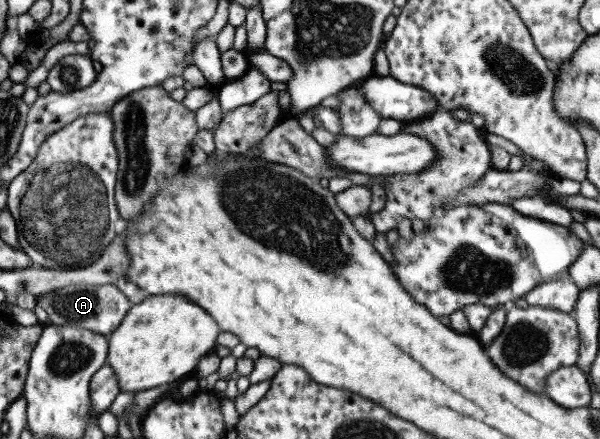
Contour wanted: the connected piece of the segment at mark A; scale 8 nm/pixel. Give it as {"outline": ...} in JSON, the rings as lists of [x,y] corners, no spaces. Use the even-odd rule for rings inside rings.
{"outline":[[[83,283],[70,284],[49,291],[37,297],[34,306],[39,306],[46,312],[46,323],[49,325],[85,328],[102,335],[111,334],[130,307],[129,301],[115,284],[95,286]]]}

